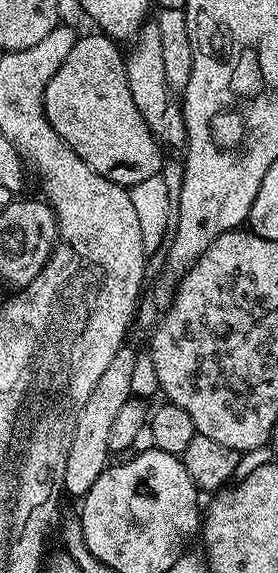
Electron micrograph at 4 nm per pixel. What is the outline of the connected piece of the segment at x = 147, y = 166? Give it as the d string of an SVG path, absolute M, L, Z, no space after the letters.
M101 31L93 32L87 37L79 36L72 51L68 51L68 59L60 63L60 71L52 75L46 88L46 114L60 139L64 139L64 143L68 143L68 147L72 147L72 151L76 151L76 155L80 155L80 159L92 167L92 171L104 175L104 179L112 183L129 187L161 174L164 168L164 149L152 135L148 123L144 123L144 115L140 115L136 109L132 91L128 91L126 63L123 52L118 51L119 42Z

